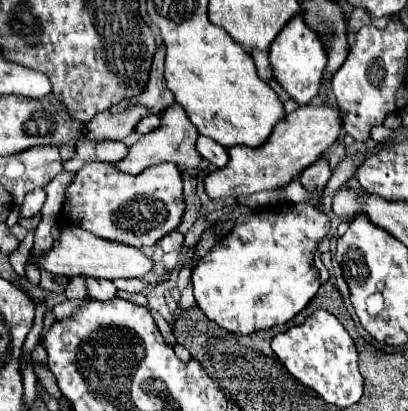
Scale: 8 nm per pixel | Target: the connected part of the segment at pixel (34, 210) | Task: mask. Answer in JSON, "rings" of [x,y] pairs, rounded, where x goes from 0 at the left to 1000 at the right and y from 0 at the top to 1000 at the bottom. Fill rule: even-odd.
{"rings":[[[86,460],[76,470],[66,470],[56,499],[51,499],[51,528],[81,528],[100,513],[110,494],[110,460]]]}

